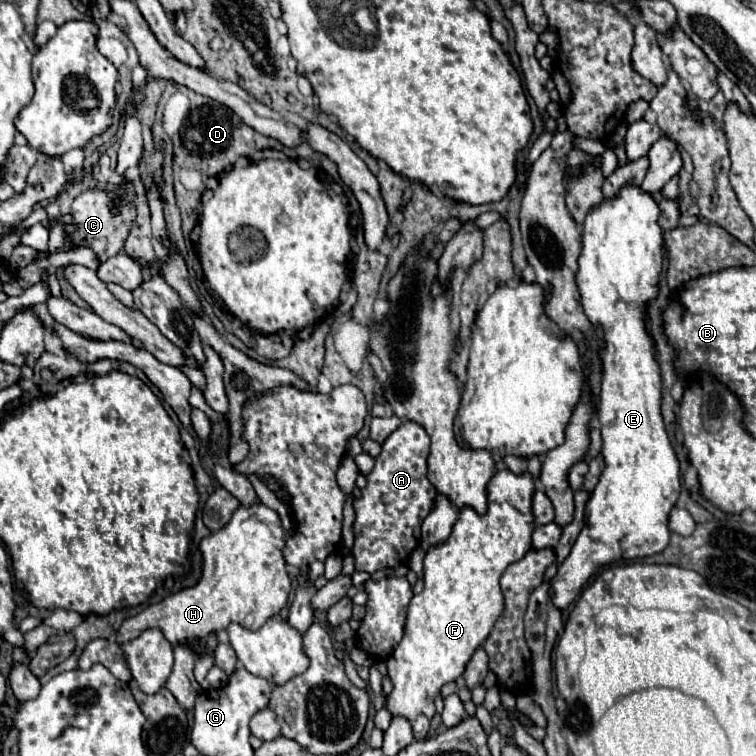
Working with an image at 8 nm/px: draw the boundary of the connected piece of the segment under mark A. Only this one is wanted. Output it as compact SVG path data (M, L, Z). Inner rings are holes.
M403 421L381 445L373 471L367 475L367 485L361 495L353 499L353 559L355 571L375 573L379 569L395 569L407 563L413 549L419 545L421 521L433 511L435 487L427 479L429 435L413 421Z

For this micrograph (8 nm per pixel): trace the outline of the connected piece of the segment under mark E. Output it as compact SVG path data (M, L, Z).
M625 183L615 197L607 197L599 205L595 205L583 221L583 249L579 255L579 269L575 273L575 281L579 287L585 315L593 325L603 325L607 343L607 347L601 349L603 379L597 403L597 417L603 437L601 455L605 459L605 469L587 501L585 527L579 533L569 557L559 565L557 575L551 579L553 605L557 609L565 609L569 603L573 603L583 591L585 583L599 569L619 561L633 561L661 553L669 543L667 517L675 507L681 491L679 461L669 443L659 411L661 377L655 361L653 341L643 325L643 307L657 293L657 281L663 263L663 229L659 225L659 217L661 207L653 199L653 195L645 193L635 183Z

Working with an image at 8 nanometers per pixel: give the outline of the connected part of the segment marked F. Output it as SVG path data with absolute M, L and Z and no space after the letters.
M507 469L497 471L487 491L487 513L477 515L469 507L461 509L451 537L425 555L425 587L411 599L405 635L387 659L387 677L393 689L385 707L393 717L415 721L417 715L427 715L429 719L435 715L435 697L441 693L441 687L463 675L465 665L503 613L499 587L503 571L511 563L521 561L531 549L531 533L535 529L531 513L535 483L531 475L513 475Z

